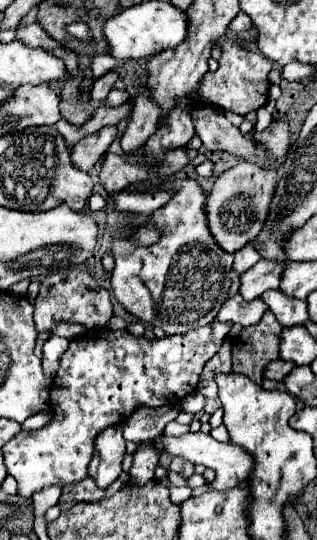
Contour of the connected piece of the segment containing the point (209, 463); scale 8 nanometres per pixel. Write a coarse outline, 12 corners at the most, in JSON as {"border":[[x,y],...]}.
{"border":[[202,431],[162,437],[162,451],[216,471],[210,487],[224,491],[244,483],[254,457],[234,443]]}

